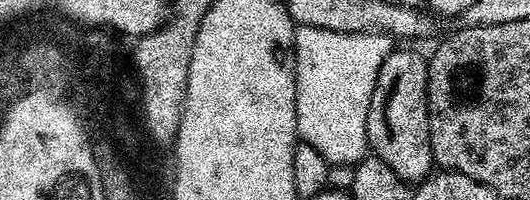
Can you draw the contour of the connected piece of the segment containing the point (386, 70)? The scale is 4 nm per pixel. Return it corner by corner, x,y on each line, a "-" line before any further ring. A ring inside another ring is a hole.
391,49
376,76
376,88
372,92
366,121
366,140
373,157
384,160
384,164
388,164
388,168
392,168
400,180
411,184
425,183
436,166
430,147
427,65
427,59
421,58
414,50

